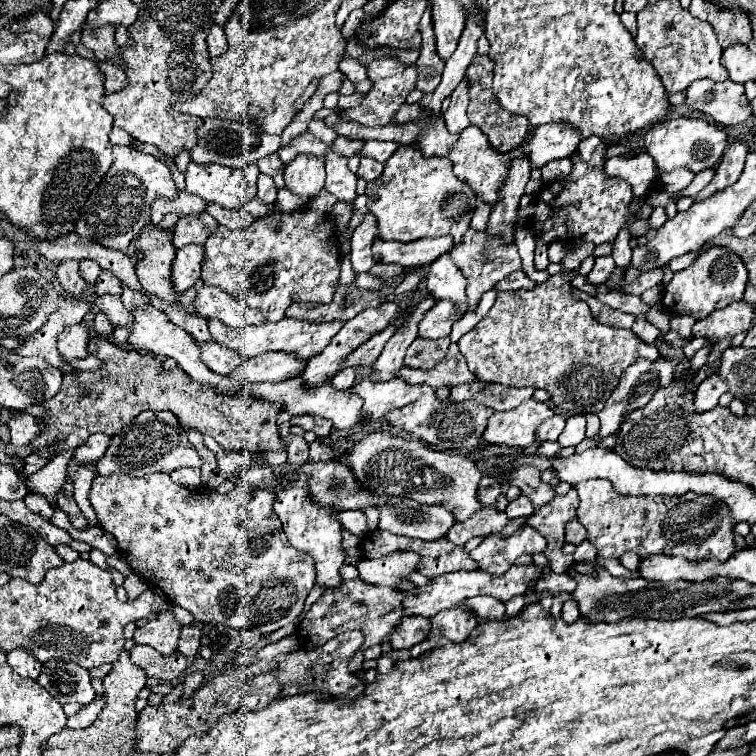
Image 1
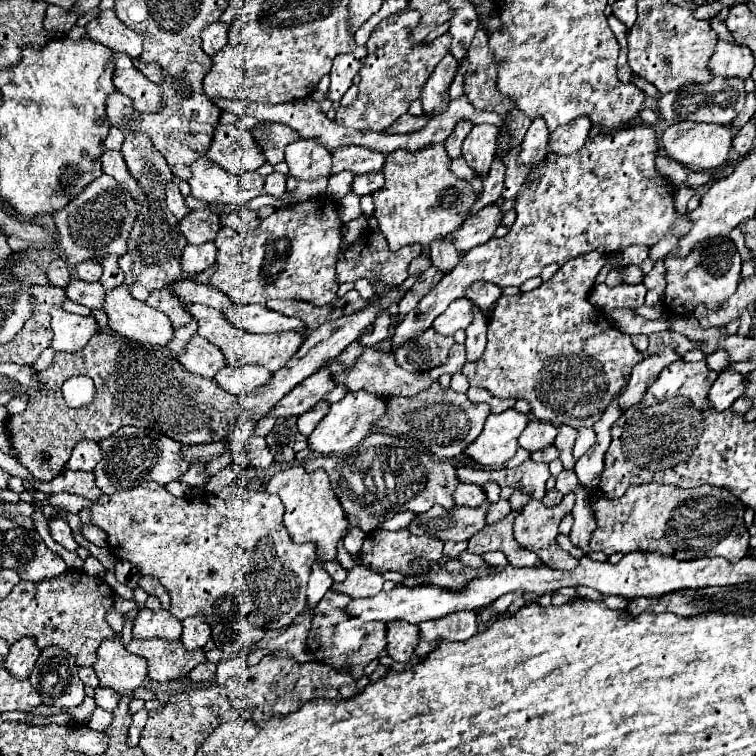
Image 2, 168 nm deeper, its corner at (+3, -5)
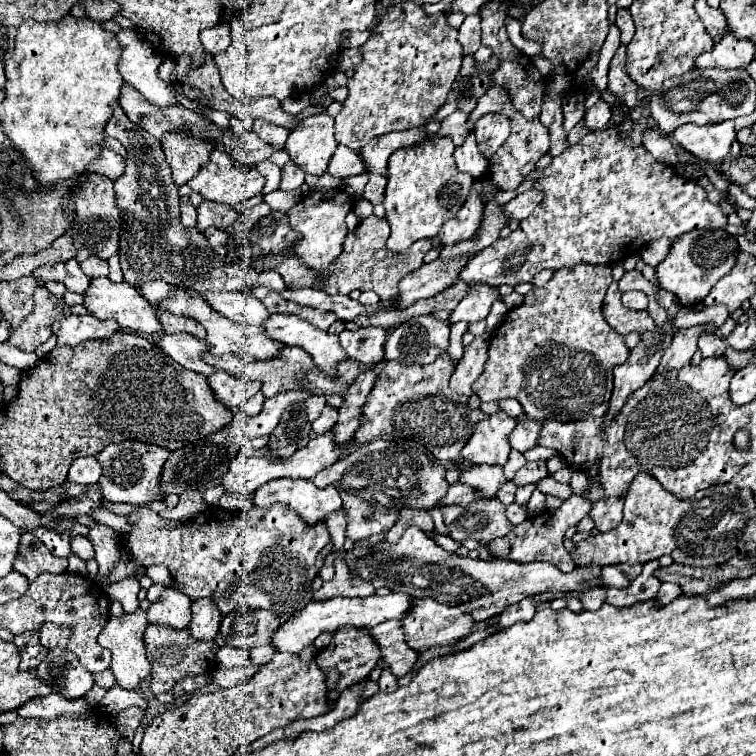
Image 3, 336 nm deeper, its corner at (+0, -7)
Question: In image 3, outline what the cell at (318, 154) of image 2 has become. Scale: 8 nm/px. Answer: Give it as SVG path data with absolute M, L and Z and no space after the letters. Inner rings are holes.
M316 114L302 120L302 124L290 132L284 150L306 174L324 174L336 146L334 118L328 114Z

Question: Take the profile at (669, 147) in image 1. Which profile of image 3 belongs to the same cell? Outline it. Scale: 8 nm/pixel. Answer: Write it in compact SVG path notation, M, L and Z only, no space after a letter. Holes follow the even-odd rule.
M732 120L710 126L682 124L676 128L672 138L698 160L706 164L722 164L730 154L732 142L736 140L736 130Z

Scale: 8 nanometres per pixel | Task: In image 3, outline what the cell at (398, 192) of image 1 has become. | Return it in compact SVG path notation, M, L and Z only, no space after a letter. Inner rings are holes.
M430 136L424 142L402 148L390 156L388 186L382 204L390 224L388 248L392 252L402 252L422 238L436 238L442 224L452 220L462 204L466 204L474 188L474 178L456 168L452 152L454 142L450 138Z

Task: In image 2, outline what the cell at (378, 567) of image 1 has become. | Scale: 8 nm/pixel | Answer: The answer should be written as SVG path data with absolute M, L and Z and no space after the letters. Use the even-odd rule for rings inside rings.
M353 566L347 574L345 582L333 582L331 590L339 594L347 594L351 598L365 598L365 596L375 596L383 588L383 576L371 572L365 566Z

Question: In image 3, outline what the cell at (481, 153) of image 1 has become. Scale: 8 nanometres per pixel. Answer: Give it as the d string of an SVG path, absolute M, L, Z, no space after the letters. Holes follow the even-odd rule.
M486 114L482 116L474 126L478 150L488 156L488 160L494 156L494 152L504 144L504 140L510 134L510 120L504 114Z

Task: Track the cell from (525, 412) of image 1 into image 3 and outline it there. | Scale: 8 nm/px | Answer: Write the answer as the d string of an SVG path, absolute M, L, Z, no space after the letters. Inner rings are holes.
M502 410L492 414L488 420L480 422L474 428L472 438L462 448L462 456L472 464L498 464L504 466L510 454L508 436L518 424L516 418L510 418Z

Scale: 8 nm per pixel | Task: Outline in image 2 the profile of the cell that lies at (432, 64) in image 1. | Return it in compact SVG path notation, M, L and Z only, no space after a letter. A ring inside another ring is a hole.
M447 54L439 62L435 72L429 76L429 80L421 92L423 110L427 116L439 116L449 108L449 102L451 102L449 100L449 86L457 74L457 66L459 66L459 62L451 54Z

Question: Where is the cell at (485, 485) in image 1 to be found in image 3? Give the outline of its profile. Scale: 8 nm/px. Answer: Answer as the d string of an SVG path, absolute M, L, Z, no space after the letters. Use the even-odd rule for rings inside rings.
M454 484L454 486L450 486L448 494L438 502L438 506L442 506L442 504L470 504L476 498L478 498L478 494L474 488L470 488L466 484Z

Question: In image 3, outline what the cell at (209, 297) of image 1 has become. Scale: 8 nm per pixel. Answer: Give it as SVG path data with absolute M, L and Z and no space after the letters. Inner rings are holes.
M272 314L262 326L266 336L280 340L286 346L306 350L314 358L316 366L320 366L326 374L334 374L336 362L348 358L344 348L338 344L336 334L328 334L326 330L320 330L292 314Z

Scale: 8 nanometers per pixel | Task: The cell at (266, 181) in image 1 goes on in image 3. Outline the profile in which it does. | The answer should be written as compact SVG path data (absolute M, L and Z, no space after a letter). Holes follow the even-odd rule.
M288 162L282 168L282 182L280 182L280 190L284 192L292 192L296 188L300 188L304 184L304 170L298 168L294 162Z

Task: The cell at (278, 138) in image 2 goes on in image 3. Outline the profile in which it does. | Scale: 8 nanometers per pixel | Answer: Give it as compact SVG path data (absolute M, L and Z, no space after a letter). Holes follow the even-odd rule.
M254 120L254 132L266 144L270 144L274 150L282 150L284 142L288 140L288 134L290 134L290 130L286 130L282 126L276 126L276 124L270 124L266 120Z

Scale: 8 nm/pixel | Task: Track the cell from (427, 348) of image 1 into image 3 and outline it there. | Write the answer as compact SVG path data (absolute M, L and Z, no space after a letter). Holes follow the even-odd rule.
M416 316L408 324L390 330L384 358L398 360L400 364L432 364L446 352L450 340L450 326L434 316Z

